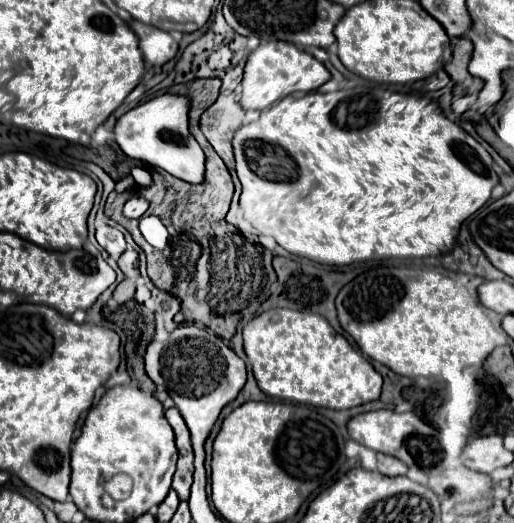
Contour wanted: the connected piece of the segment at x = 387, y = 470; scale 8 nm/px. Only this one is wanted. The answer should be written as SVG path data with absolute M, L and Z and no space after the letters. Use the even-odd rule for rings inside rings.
M376 454L376 460L378 460L378 470L386 476L402 476L408 472L406 464L402 464L400 460L394 460L394 456Z

